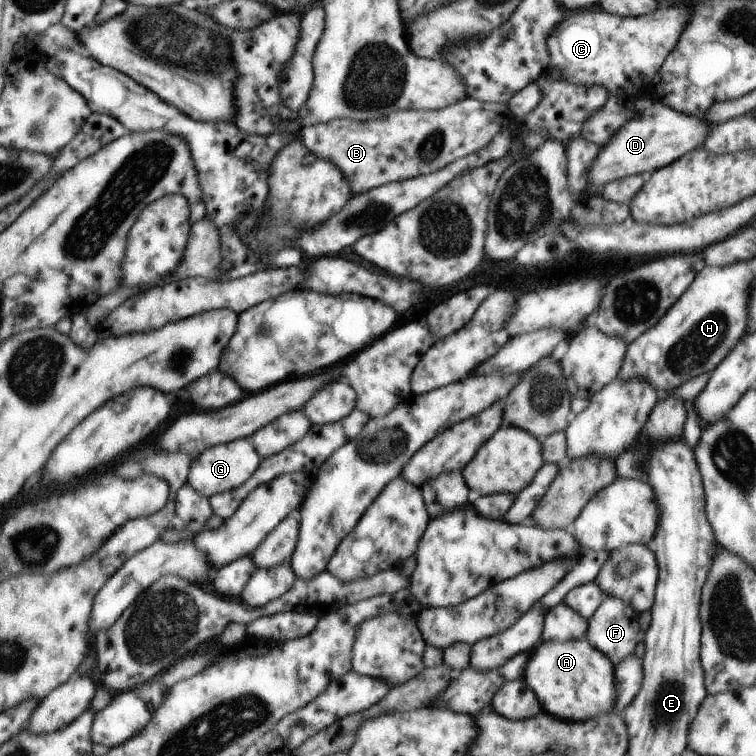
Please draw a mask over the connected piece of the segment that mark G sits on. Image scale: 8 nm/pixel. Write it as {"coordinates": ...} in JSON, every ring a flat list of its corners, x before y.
{"coordinates":[[250,437,235,439,222,445,215,445,209,449,204,449,202,453,193,458,193,464,190,466,189,477,185,484,204,497,213,497,216,494,231,492,231,490,237,489,239,485,242,485,253,476,255,469,260,464,261,457,254,449]]}

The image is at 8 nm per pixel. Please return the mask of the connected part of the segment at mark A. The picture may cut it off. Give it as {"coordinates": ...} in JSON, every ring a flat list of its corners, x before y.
{"coordinates":[[585,639,569,641,549,641,540,640,537,645,532,647,530,657,526,658,526,664,522,670,522,680,531,692,535,694,541,704,541,711,555,718,564,721,581,722,581,720,591,720,595,716,602,716,601,712,609,713,615,706,615,666,610,659,601,651,592,647]]}

